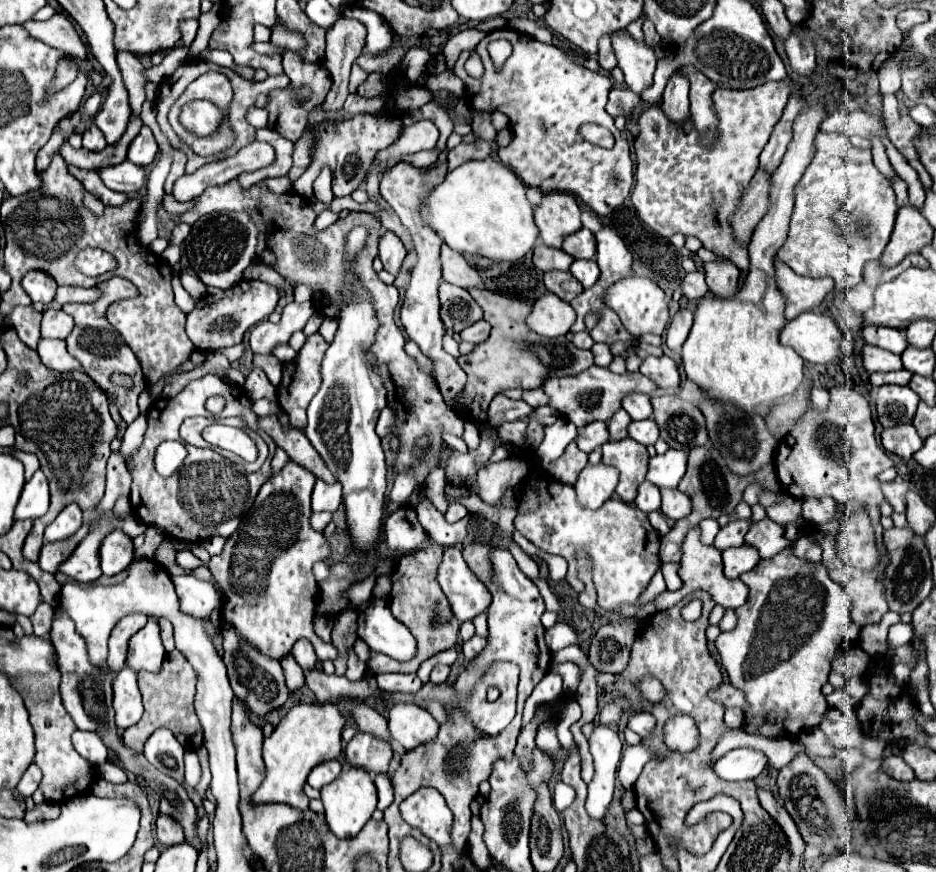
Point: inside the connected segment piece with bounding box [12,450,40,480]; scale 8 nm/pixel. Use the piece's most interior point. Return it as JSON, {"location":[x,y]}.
{"location":[30,462]}

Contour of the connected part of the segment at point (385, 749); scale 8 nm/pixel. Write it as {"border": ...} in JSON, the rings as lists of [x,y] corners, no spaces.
{"border":[[[358,732],[346,746],[346,764],[354,768],[362,768],[374,774],[386,774],[392,760],[392,752],[388,744],[374,736],[366,736]]]}

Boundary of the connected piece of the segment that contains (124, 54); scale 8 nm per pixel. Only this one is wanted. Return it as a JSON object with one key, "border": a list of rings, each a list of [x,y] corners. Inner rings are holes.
{"border":[[[118,50],[116,54],[116,62],[118,62],[118,68],[122,72],[122,78],[124,78],[124,86],[128,90],[128,98],[130,98],[130,108],[132,108],[132,114],[140,114],[140,108],[142,108],[142,102],[146,100],[144,96],[144,84],[146,84],[146,78],[142,76],[142,62],[138,60],[136,54],[128,52],[128,50]]]}

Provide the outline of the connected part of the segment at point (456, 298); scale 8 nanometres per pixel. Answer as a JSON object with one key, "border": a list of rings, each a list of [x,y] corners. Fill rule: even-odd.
{"border":[[[448,282],[440,284],[440,318],[446,330],[462,332],[474,322],[482,320],[482,308],[474,302],[474,298]]]}

